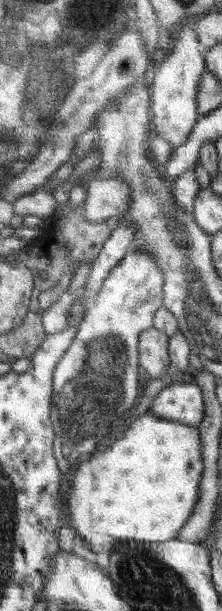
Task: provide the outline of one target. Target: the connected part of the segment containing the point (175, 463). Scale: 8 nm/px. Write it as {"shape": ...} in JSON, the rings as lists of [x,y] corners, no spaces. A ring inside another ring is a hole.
{"shape":[[[151,411],[133,421],[123,437],[107,450],[95,453],[89,459],[82,458],[76,464],[71,478],[67,479],[69,527],[90,551],[101,555],[118,549],[120,541],[164,542],[177,538],[200,501],[205,461],[199,427],[171,421]]]}

